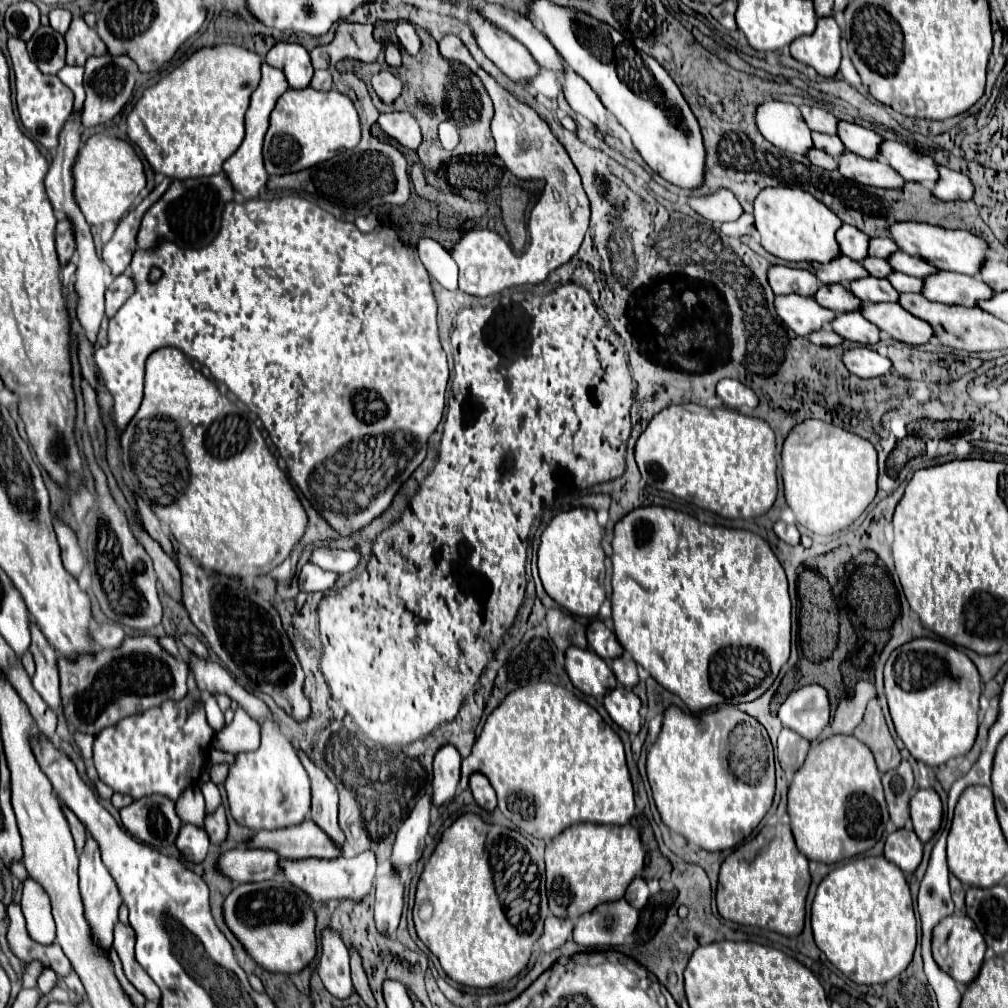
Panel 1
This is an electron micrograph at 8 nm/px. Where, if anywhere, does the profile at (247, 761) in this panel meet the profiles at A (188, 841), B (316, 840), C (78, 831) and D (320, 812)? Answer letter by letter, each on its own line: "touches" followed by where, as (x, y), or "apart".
A: apart
B: touches (281, 827)
C: apart
D: touches (308, 777)

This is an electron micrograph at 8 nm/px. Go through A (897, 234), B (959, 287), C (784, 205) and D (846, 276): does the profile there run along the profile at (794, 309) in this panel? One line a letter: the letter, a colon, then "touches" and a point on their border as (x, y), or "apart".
A: apart
B: apart
C: apart
D: apart

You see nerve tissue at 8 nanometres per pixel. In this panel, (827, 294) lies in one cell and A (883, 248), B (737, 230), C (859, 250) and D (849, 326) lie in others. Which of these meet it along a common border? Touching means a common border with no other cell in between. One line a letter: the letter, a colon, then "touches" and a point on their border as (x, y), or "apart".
A: apart
B: apart
C: apart
D: touches (849, 311)

